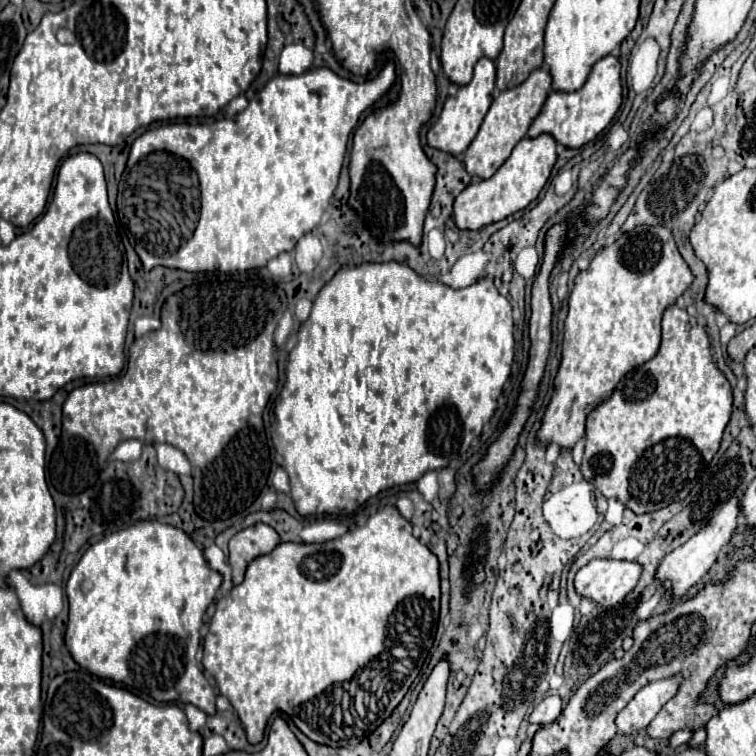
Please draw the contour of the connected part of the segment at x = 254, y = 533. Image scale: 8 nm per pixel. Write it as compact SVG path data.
M262 522L234 534L230 540L230 566L232 566L234 584L240 584L244 580L246 566L254 558L272 552L278 542L280 536L276 534L276 530L272 530L272 526Z

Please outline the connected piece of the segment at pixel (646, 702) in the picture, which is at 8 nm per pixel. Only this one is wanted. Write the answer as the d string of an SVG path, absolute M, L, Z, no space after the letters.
M672 676L644 686L616 716L618 732L636 734L638 730L644 730L660 712L660 708L678 692L680 682L682 682L680 676Z

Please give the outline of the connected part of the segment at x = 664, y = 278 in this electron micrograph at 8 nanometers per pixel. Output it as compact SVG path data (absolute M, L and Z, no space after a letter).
M636 226L634 230L624 232L614 244L602 248L602 252L598 252L598 254L592 258L590 266L588 266L584 272L580 272L580 274L576 276L574 288L572 288L570 298L568 298L568 316L566 316L566 322L564 322L562 362L560 362L558 374L556 374L556 378L554 378L554 394L552 394L552 398L550 398L550 404L548 404L546 412L544 412L542 426L540 426L538 434L536 434L538 444L552 444L552 442L554 442L554 444L558 444L558 446L562 448L562 452L574 448L574 444L584 436L584 422L586 422L586 416L594 410L594 408L588 408L588 406L598 406L600 402L604 402L606 398L610 398L612 390L616 388L616 384L620 382L620 378L622 378L628 370L632 370L634 366L640 366L640 364L644 364L644 362L648 362L650 358L656 356L656 352L658 352L658 348L660 348L660 320L662 320L662 314L664 314L664 310L666 310L668 306L672 306L672 304L676 302L678 296L684 294L684 290L692 284L692 280L694 280L694 276L692 276L688 264L684 262L684 258L680 256L680 252L678 252L678 248L676 248L676 244L674 244L672 232L670 232L668 228L664 228L664 226Z

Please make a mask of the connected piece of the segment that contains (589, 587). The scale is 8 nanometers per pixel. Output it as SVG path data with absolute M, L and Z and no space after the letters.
M592 560L576 572L574 588L582 598L590 598L603 608L622 603L626 594L634 590L642 566L628 560Z

